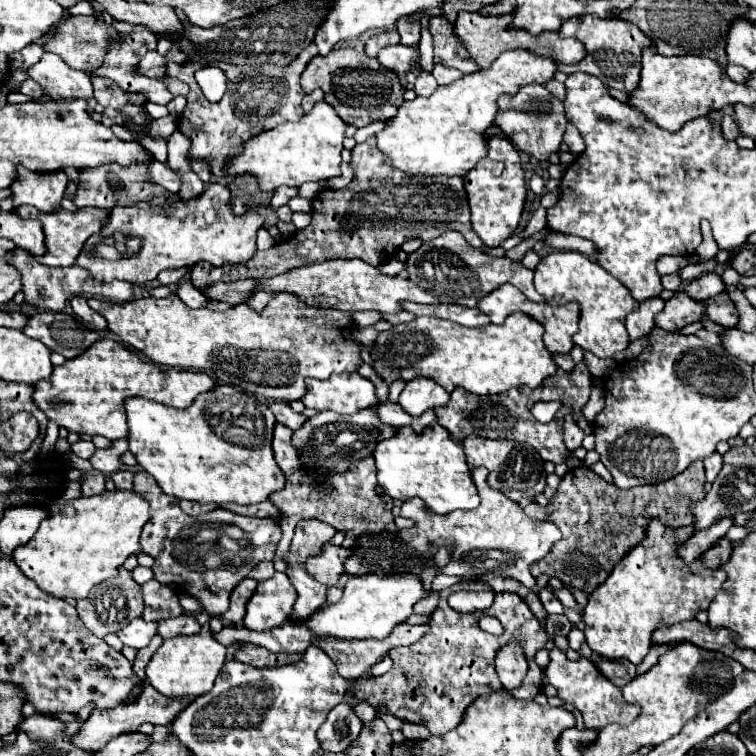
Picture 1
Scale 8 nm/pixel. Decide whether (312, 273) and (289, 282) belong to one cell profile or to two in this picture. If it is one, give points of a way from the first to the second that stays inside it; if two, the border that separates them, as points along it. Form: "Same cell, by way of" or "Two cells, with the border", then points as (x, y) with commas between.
Same cell, by way of (300, 279)

